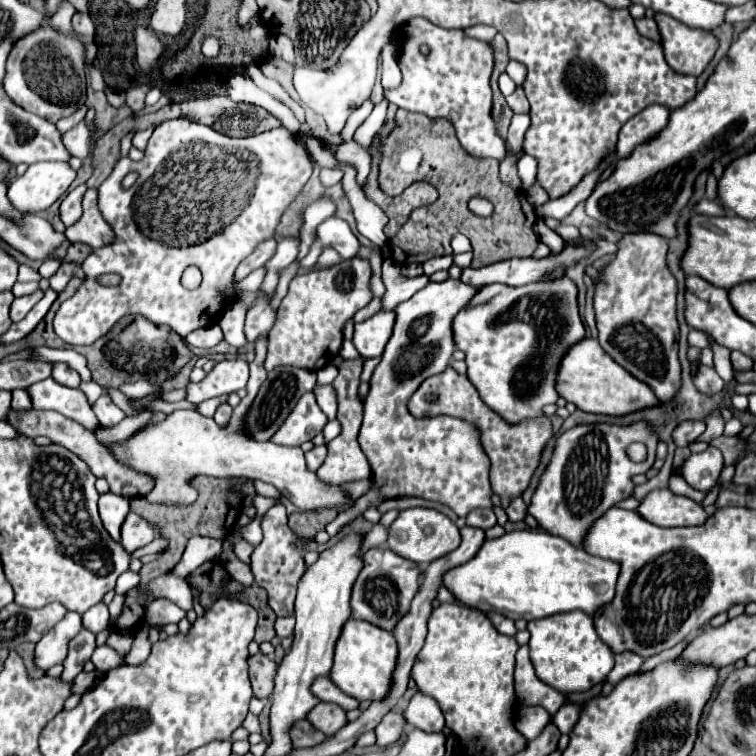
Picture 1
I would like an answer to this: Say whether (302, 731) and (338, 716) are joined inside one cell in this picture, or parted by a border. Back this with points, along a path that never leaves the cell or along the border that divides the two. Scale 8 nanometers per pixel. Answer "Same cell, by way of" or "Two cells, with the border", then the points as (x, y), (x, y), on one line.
Two cells, with the border (307, 720), (310, 723), (312, 723), (312, 725), (315, 725), (316, 729), (319, 730), (319, 732), (325, 733), (327, 736)

